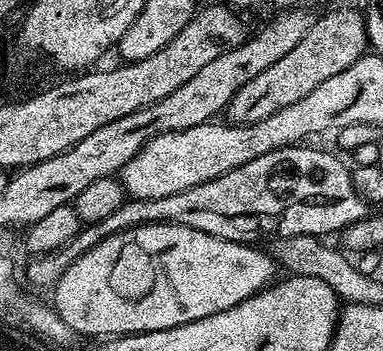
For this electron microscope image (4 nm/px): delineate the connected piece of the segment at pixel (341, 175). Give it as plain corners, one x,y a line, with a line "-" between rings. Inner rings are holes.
310,144
285,146
279,150
268,152
264,156
256,156
256,160
248,160
248,164
240,164
240,168
232,168
232,172
224,172
216,176
216,180
208,180
204,184
196,184
196,188
188,188
184,192
172,192
172,196
159,198
130,198
112,216
105,220
83,225
82,231
70,241
70,244
57,250
54,254
39,254
31,257
26,266
26,274
38,286
53,287
55,282
81,254
88,252
96,244
100,244
108,236
119,234
122,230
131,230
134,226
147,226
157,222
171,222
177,226
196,228
200,232
208,232
208,236
220,236
229,242
251,241
250,234
274,234
278,238
291,238
312,234
334,234
356,224
356,220
366,217
367,202
358,195
352,184
351,167
345,166
337,153
329,154
326,150
313,150

